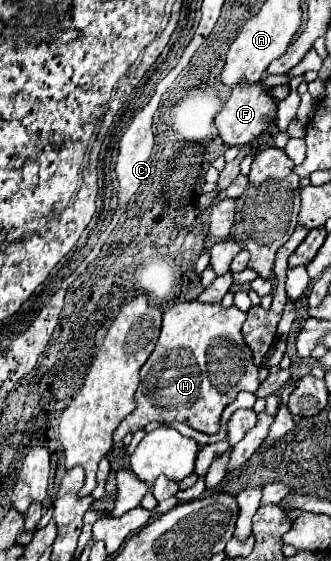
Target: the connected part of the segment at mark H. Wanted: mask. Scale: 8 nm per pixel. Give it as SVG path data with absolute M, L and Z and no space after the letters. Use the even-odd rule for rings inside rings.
M185 301L177 303L163 313L163 325L159 341L141 367L141 383L135 393L137 407L121 421L121 425L113 433L113 441L121 441L129 431L135 433L143 429L151 421L165 421L165 423L185 423L201 433L217 433L221 429L221 413L229 403L235 401L239 391L257 391L259 375L257 365L253 363L251 351L241 337L241 325L245 321L245 313L235 305L223 309L221 305L207 305L201 301Z

